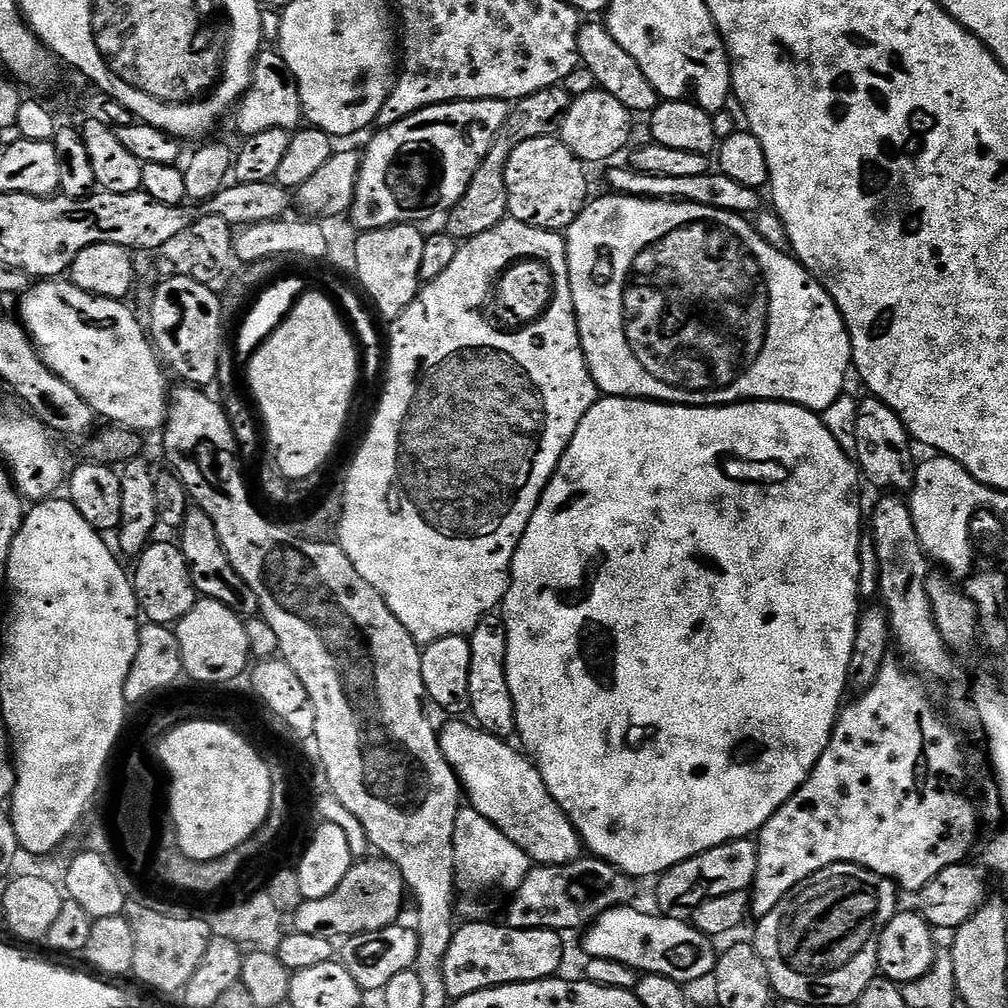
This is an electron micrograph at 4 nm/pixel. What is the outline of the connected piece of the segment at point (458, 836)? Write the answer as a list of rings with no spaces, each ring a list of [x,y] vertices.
[[[470,806],[461,807],[459,814],[456,815],[454,822],[454,850],[456,851],[456,862],[458,872],[461,877],[468,879],[468,884],[476,892],[506,892],[512,894],[516,888],[522,886],[526,878],[530,861],[528,855],[498,826],[494,826],[482,814],[478,814]]]

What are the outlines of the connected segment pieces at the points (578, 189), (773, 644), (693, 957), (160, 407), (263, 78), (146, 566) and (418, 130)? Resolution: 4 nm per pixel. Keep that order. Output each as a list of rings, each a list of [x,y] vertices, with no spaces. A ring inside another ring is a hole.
[[[556,136],[522,142],[510,154],[510,162],[506,162],[508,216],[538,230],[563,233],[588,205],[587,171],[584,161],[579,160]]]
[[[604,396],[597,399],[586,418],[582,418],[526,526],[526,534],[522,534],[518,542],[518,550],[512,559],[508,592],[502,605],[502,619],[508,639],[508,681],[510,694],[514,698],[518,740],[524,743],[523,751],[534,761],[554,802],[558,802],[560,809],[568,815],[583,847],[593,857],[604,860],[631,878],[659,877],[674,866],[714,846],[722,846],[731,840],[742,840],[759,833],[766,821],[806,782],[818,758],[832,741],[832,731],[842,711],[840,699],[846,696],[850,654],[854,650],[856,623],[859,622],[862,611],[862,597],[859,592],[859,542],[862,529],[860,500],[856,497],[856,487],[859,484],[862,484],[862,473],[855,459],[844,452],[842,446],[838,446],[834,434],[826,430],[823,419],[817,413],[797,404],[786,404],[779,400],[753,400],[723,406],[685,406],[626,396]]]
[[[634,907],[607,909],[587,926],[584,948],[589,957],[622,962],[637,974],[662,974],[662,978],[674,978],[682,985],[715,973],[718,948],[687,919],[675,920],[672,914],[647,916]]]
[[[68,278],[41,279],[19,297],[18,303],[18,319],[31,336],[32,345],[40,351],[42,362],[46,362],[62,382],[70,382],[70,386],[86,398],[97,417],[104,419],[105,416],[113,425],[141,434],[159,433],[164,428],[168,422],[170,384],[164,381],[165,369],[141,317],[139,320],[127,308],[127,303],[83,292]]]
[[[261,51],[256,58],[256,65],[252,71],[252,84],[244,99],[236,105],[236,128],[241,132],[241,137],[247,138],[254,134],[262,134],[262,130],[281,128],[288,133],[297,131],[305,123],[302,94],[298,90],[298,82],[294,74],[280,57],[279,51]]]
[[[175,543],[149,544],[135,564],[136,573],[133,571],[130,579],[132,588],[136,591],[136,607],[147,623],[175,626],[182,618],[186,618],[186,614],[190,614],[190,610],[194,610],[198,593],[190,578],[186,558]]]
[[[455,100],[453,104],[435,104],[418,110],[402,122],[380,128],[377,136],[362,152],[360,186],[354,194],[350,219],[356,230],[369,232],[395,224],[416,224],[435,212],[447,214],[466,194],[474,174],[482,166],[490,146],[508,120],[510,108],[503,100]]]

